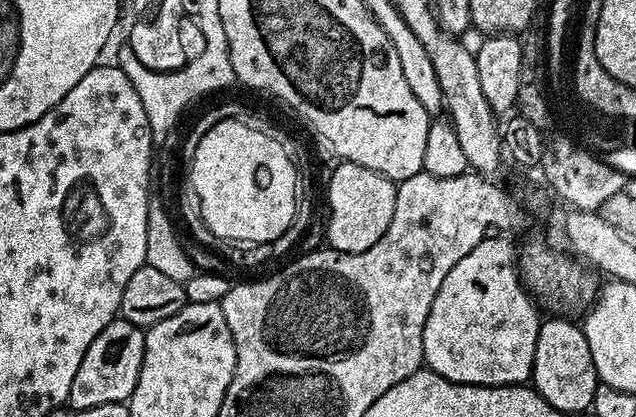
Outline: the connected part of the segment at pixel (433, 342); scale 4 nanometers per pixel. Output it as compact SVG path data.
M503 237L496 240L482 239L450 272L446 272L444 286L438 288L436 303L430 308L430 316L426 320L424 329L424 360L427 369L433 370L436 374L442 375L451 382L465 382L471 386L518 386L527 383L532 376L532 365L534 364L534 348L538 344L538 332L542 321L541 311L531 294L528 293L518 269L518 250L508 243L509 239Z

